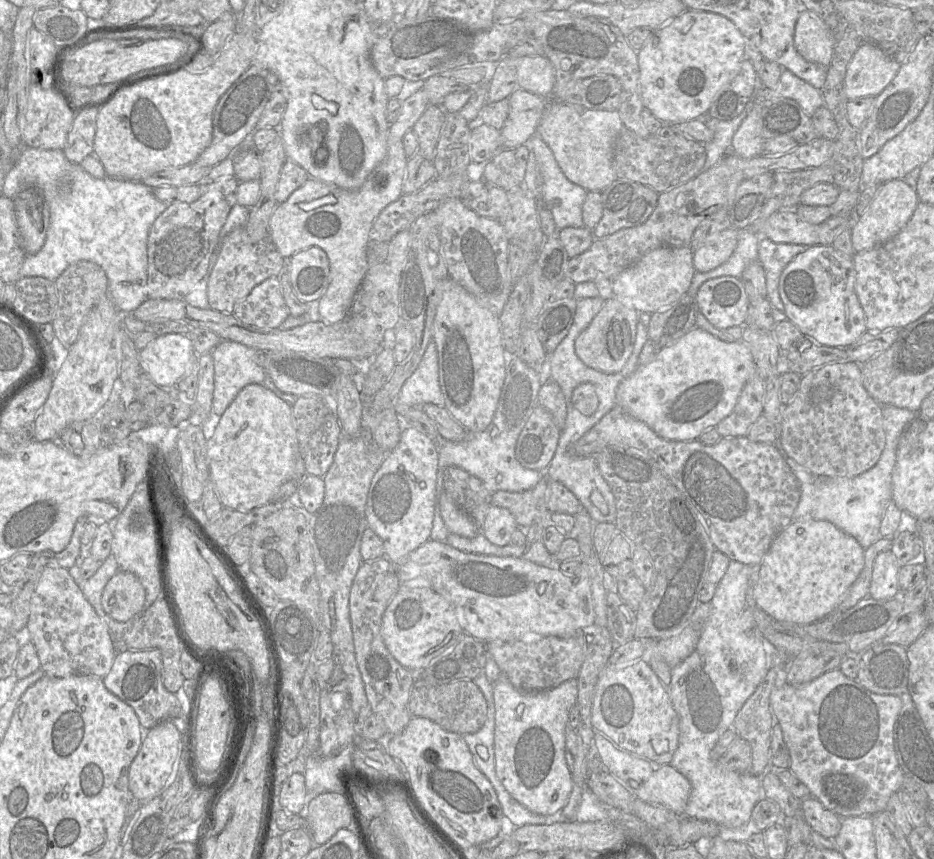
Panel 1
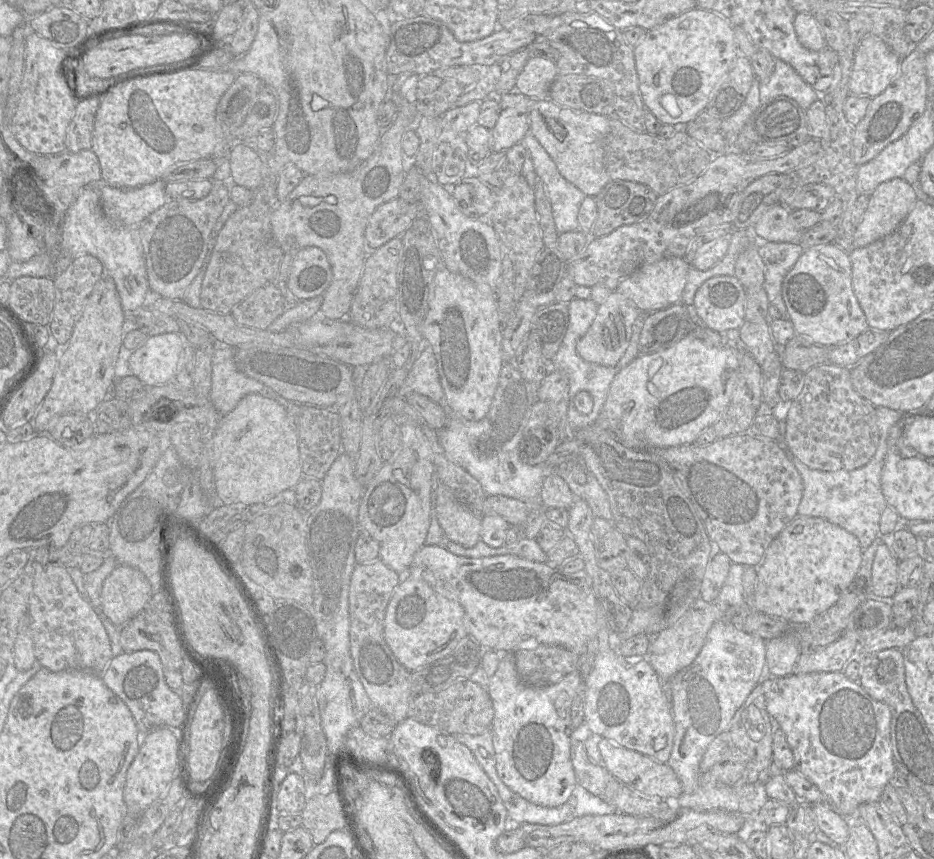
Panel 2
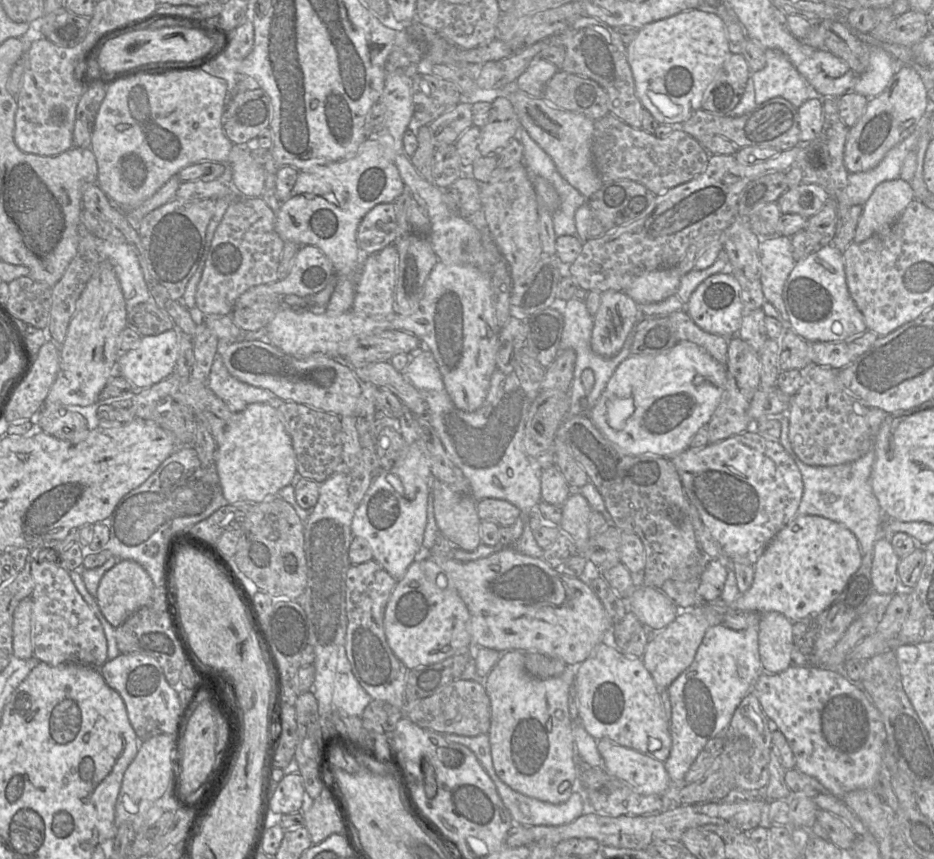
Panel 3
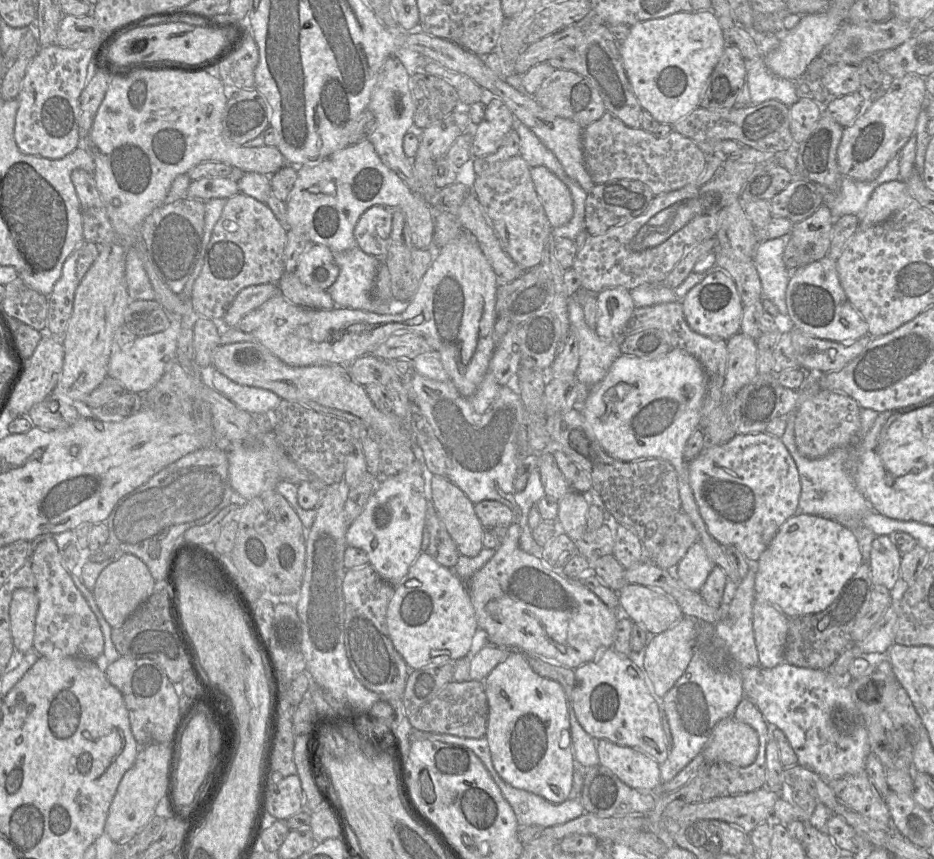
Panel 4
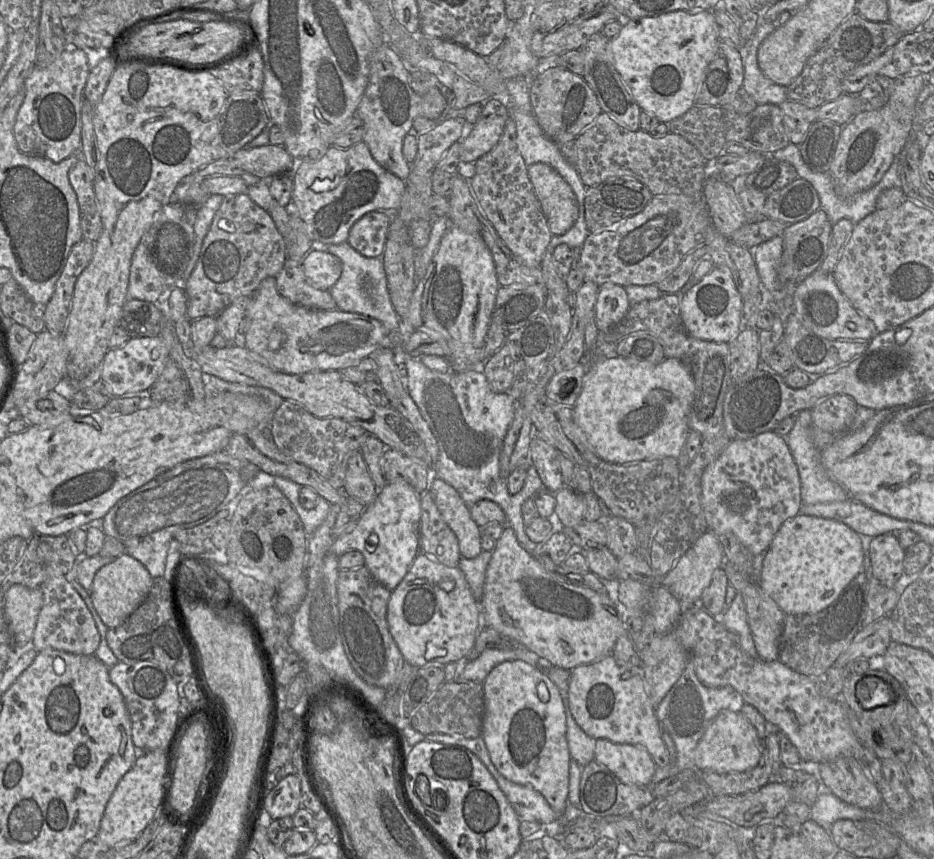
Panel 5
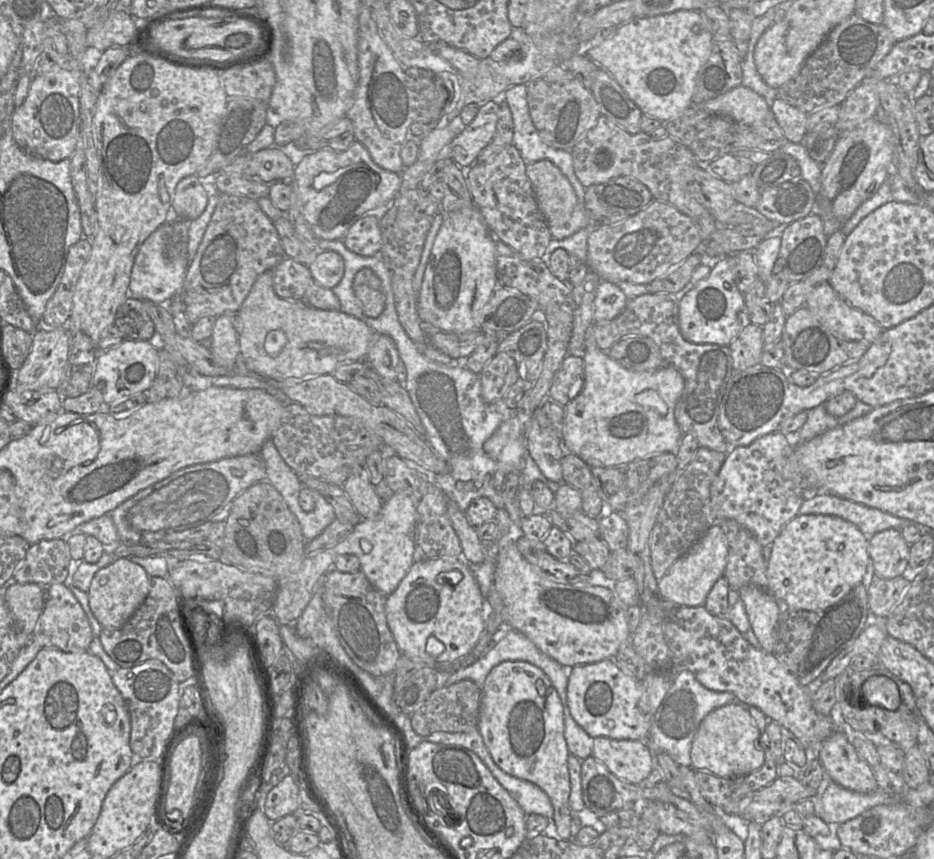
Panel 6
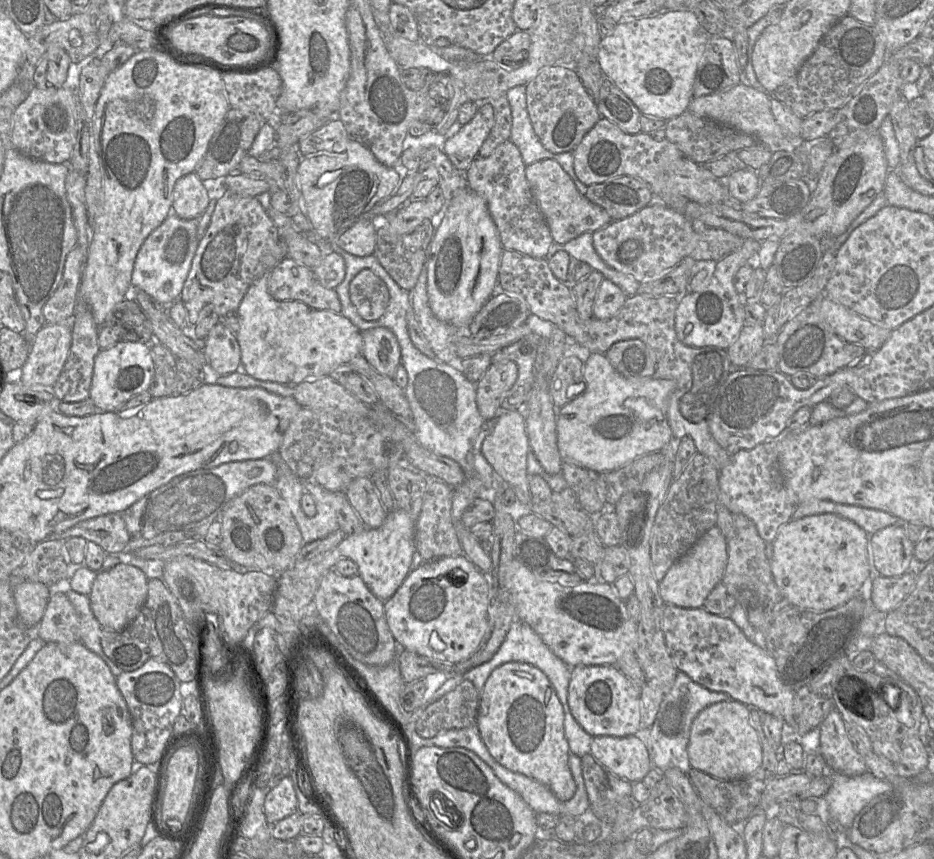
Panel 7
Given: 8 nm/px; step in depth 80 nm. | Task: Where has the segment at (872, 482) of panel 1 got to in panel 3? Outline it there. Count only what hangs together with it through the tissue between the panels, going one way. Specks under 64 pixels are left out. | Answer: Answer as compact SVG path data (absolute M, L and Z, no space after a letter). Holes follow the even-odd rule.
M871 408L868 412L867 422L870 428L871 448L856 461L835 466L811 466L803 463L795 454L789 441L788 413L778 416L781 422L780 444L796 463L803 480L803 495L798 507L799 515L817 515L833 520L848 530L857 538L862 557L873 552L876 540L884 532L883 511L875 497L871 486L871 472L875 460L874 440L887 413L879 408ZM829 493L835 496L835 501L827 503L823 495Z

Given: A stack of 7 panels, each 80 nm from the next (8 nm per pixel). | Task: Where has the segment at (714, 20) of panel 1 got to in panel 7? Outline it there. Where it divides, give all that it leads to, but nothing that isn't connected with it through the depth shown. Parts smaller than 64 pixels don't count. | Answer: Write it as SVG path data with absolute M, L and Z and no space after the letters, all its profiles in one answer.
M691 10L658 12L616 23L613 33L601 38L597 61L604 76L632 100L641 114L668 121L688 109L696 71L711 35Z

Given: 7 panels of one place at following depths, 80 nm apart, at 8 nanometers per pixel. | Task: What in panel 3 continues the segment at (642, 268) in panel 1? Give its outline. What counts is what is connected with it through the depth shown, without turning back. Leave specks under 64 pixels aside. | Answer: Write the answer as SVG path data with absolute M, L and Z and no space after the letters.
M676 267L647 272L625 290L625 293L637 304L660 302L675 295L681 276Z

